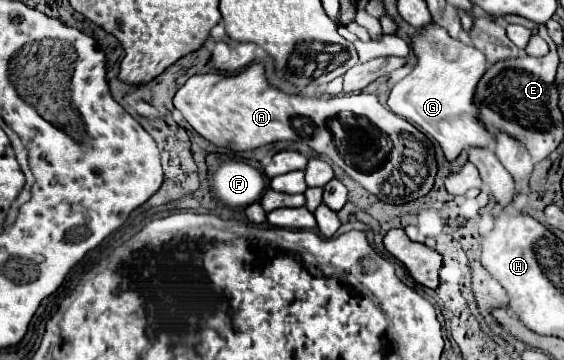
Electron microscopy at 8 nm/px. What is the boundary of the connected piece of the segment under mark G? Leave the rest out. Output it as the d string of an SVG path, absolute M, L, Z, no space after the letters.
M439 25L417 31L411 47L419 61L411 75L391 89L387 99L389 109L433 135L447 161L455 161L461 151L469 151L471 147L491 147L495 135L483 123L477 105L473 105L477 85L489 69L485 55L459 39L451 39Z

